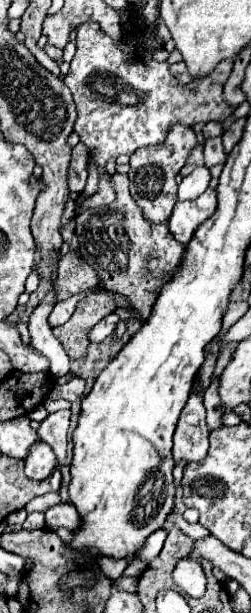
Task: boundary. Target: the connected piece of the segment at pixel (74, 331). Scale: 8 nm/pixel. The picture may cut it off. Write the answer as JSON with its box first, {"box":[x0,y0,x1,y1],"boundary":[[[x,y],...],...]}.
{"box":[53,288,117,360],"boundary":[[[101,288],[101,292],[95,294],[87,294],[85,298],[81,298],[77,302],[77,308],[73,312],[73,316],[69,318],[69,322],[65,322],[63,326],[53,328],[55,338],[63,344],[63,348],[67,350],[69,358],[79,360],[85,356],[85,350],[89,346],[87,334],[89,330],[103,320],[105,316],[113,314],[117,308],[117,302],[111,296],[113,292]]]}

